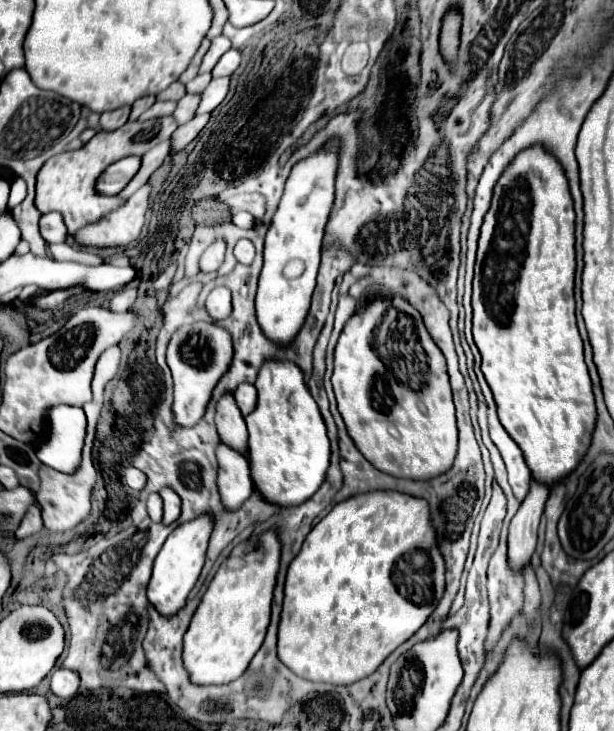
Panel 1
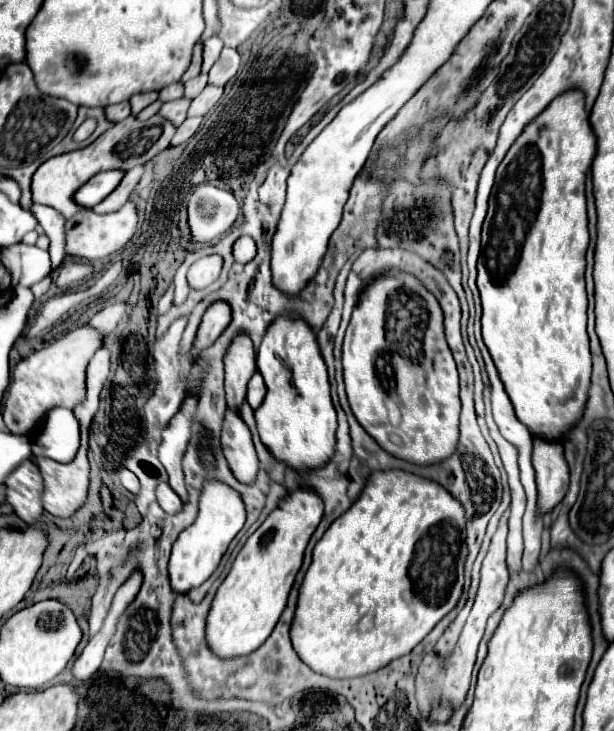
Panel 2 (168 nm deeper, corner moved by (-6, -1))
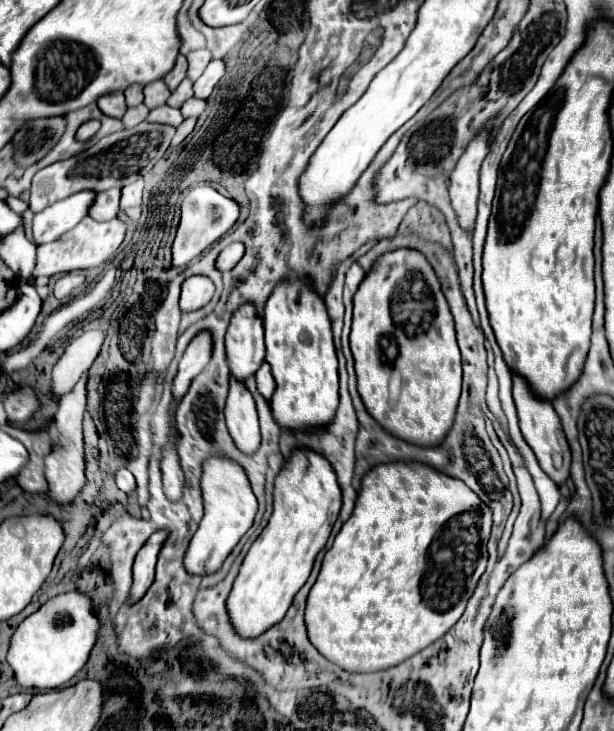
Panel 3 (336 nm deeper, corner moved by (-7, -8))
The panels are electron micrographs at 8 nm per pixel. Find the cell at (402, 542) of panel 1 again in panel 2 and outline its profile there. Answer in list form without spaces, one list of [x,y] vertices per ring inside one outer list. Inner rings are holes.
[[[382,471],[368,479],[360,499],[328,527],[312,551],[312,565],[300,585],[290,627],[292,647],[302,663],[332,679],[354,679],[374,673],[412,651],[454,609],[462,595],[458,569],[462,559],[456,557],[460,543],[452,539],[452,547],[416,547],[428,531],[432,531],[432,539],[448,539],[448,531],[458,537],[464,533],[464,509],[444,487],[404,471]]]

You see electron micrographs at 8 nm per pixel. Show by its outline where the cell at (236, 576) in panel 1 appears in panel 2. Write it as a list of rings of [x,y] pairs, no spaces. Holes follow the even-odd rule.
[[[298,489],[284,497],[268,519],[248,537],[236,555],[230,573],[222,581],[206,619],[206,645],[218,659],[234,659],[254,653],[278,623],[294,583],[310,535],[322,517],[322,501],[316,493]]]

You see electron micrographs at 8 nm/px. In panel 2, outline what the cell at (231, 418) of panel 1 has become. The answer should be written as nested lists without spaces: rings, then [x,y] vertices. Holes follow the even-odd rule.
[[[236,335],[226,353],[224,365],[226,365],[226,405],[228,409],[238,411],[246,397],[248,379],[256,371],[254,349],[248,335]]]

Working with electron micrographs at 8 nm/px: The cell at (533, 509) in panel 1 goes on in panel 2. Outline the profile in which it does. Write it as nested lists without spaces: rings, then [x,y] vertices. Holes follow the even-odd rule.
[[[534,439],[532,465],[538,487],[538,515],[552,511],[568,491],[568,465],[562,455],[562,443]]]

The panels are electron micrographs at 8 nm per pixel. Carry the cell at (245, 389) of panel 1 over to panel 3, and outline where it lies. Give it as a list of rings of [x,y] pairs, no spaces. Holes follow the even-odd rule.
[[[263,362],[259,366],[259,370],[255,372],[255,378],[257,378],[257,388],[259,392],[269,400],[275,392],[275,380],[273,380],[273,374],[271,374],[271,368],[267,362]]]

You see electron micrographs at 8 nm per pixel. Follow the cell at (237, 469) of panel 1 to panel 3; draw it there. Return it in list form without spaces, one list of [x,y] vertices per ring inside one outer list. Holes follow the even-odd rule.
[[[229,376],[229,396],[225,406],[227,428],[245,454],[253,454],[259,448],[259,416],[255,408],[253,394],[247,390],[245,382],[237,382],[237,378]]]

